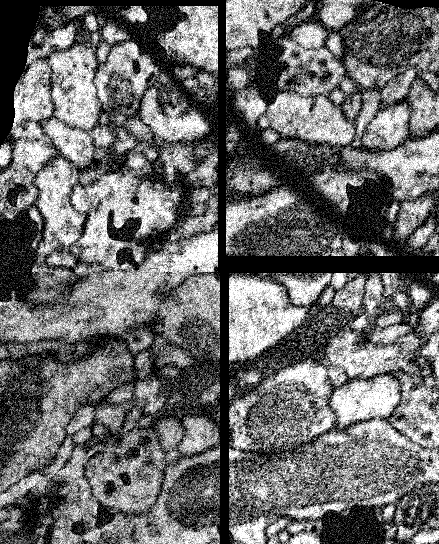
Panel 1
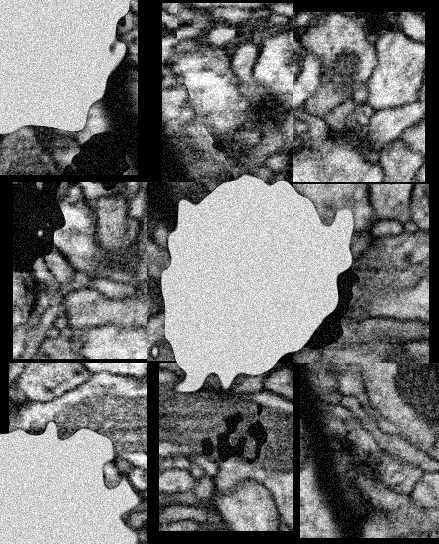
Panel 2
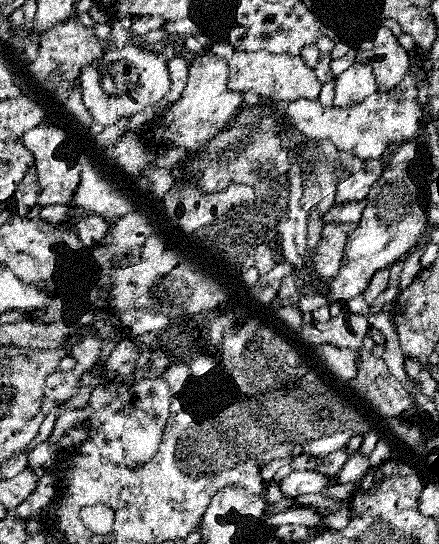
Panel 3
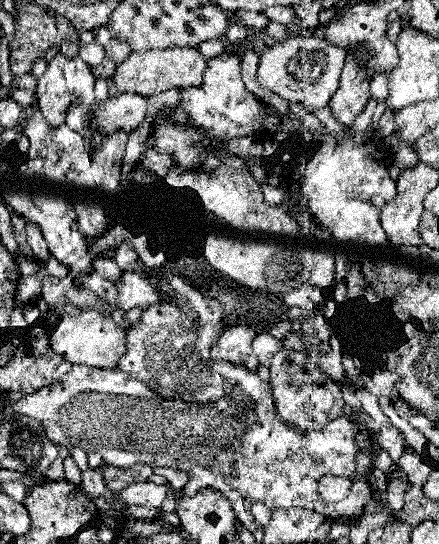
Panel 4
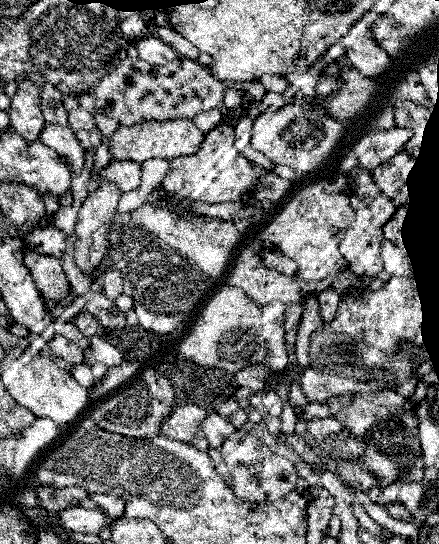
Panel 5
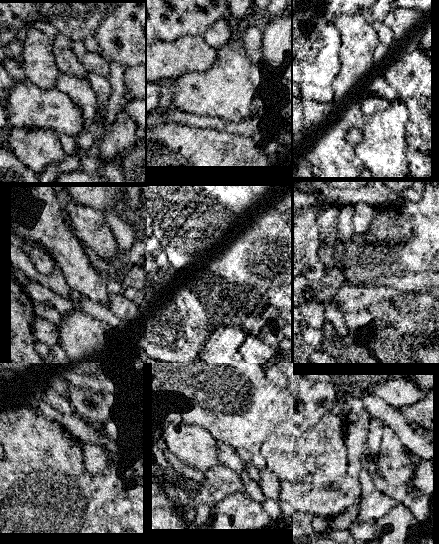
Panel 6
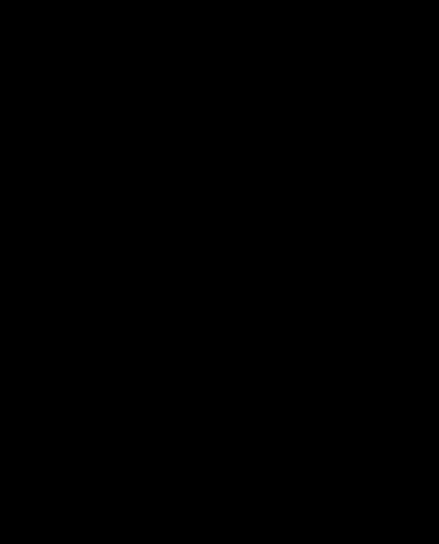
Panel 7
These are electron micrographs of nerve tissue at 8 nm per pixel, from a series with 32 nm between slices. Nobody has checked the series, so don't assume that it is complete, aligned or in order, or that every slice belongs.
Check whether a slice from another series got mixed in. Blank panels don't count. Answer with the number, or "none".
none

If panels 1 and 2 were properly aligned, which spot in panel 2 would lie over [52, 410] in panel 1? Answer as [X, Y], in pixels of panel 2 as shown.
[385, 378]

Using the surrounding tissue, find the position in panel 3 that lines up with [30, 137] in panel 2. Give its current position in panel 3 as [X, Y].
[398, 158]

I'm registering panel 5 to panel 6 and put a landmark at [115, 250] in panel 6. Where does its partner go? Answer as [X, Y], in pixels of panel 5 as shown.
[70, 298]

